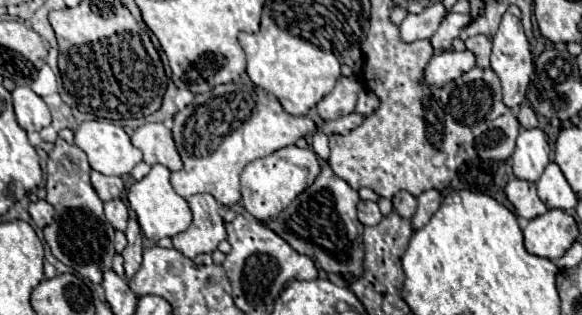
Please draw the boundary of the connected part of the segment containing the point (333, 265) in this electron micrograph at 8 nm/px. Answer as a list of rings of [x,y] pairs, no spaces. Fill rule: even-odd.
[[[321,165],[321,173],[311,187],[307,187],[277,219],[267,223],[281,235],[295,251],[309,255],[327,273],[359,277],[363,271],[363,225],[357,219],[359,193],[349,187],[341,177],[333,175],[329,165]]]

